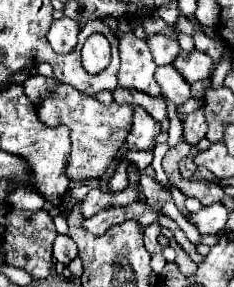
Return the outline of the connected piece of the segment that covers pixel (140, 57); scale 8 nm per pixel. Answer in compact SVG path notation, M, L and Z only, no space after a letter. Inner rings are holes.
M128 32L120 38L120 72L118 82L122 88L134 88L150 96L160 96L162 90L154 78L156 62L148 50L146 40L140 40L136 34Z

